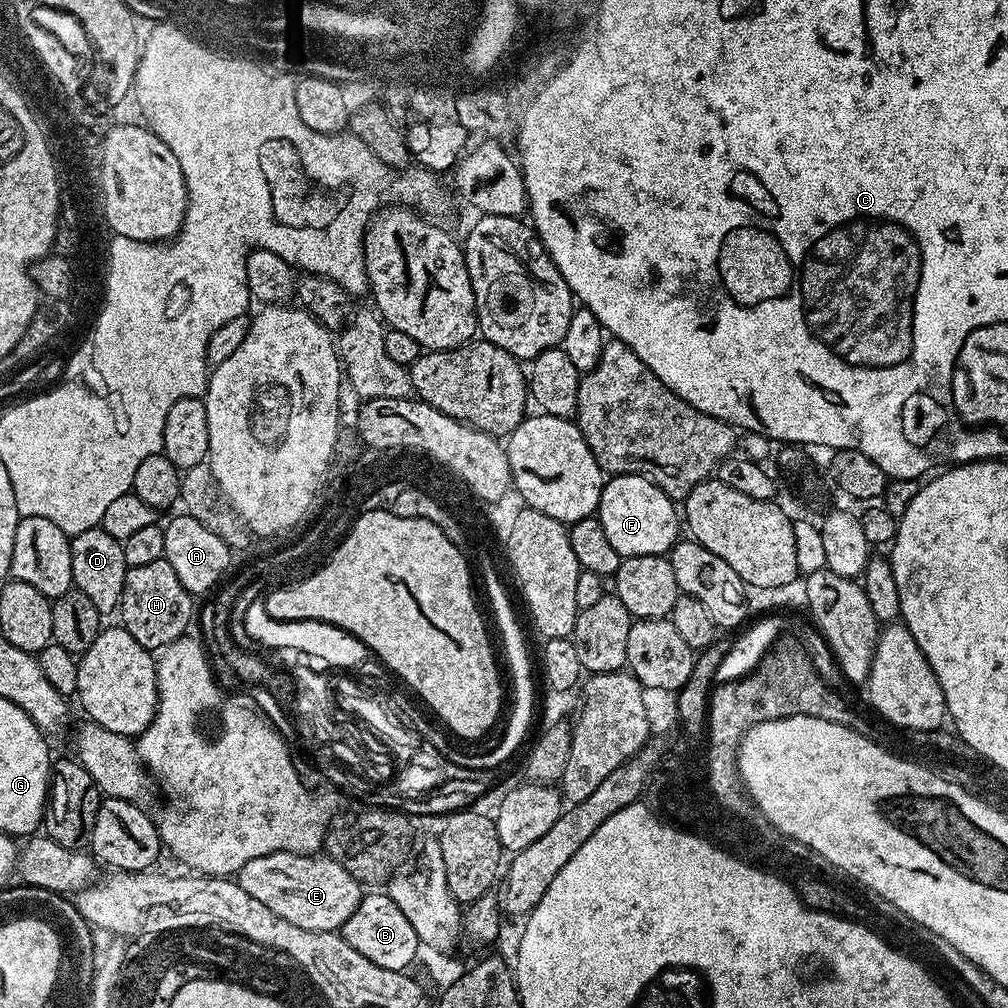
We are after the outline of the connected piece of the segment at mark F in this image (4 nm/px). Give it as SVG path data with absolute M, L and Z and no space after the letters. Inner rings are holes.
M616 474L600 490L598 519L602 522L602 530L606 530L606 538L610 538L610 546L614 546L614 550L618 550L620 557L663 556L676 543L682 532L682 520L678 515L677 505L675 508L672 504L675 504L673 497L667 496L647 476Z

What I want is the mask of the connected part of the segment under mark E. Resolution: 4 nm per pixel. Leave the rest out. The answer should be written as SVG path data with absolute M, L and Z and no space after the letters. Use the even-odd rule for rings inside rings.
M275 852L262 858L250 858L238 873L238 883L246 894L258 898L262 906L274 910L286 922L302 926L302 930L339 932L340 928L358 910L362 885L350 876L328 854L303 856L293 852Z

